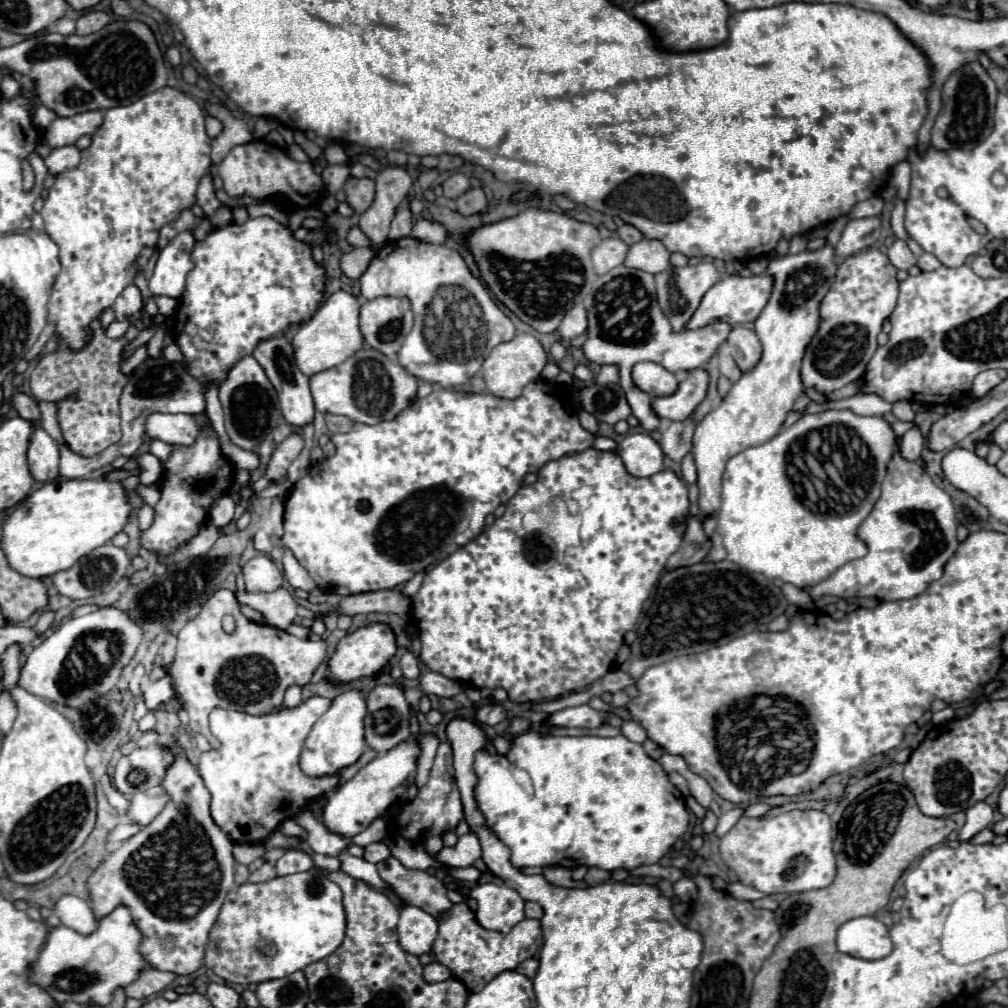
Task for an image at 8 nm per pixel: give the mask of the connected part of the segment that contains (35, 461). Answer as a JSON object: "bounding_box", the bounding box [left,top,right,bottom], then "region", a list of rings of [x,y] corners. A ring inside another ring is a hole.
{"bounding_box":[28,428,60,482],"region":[[[36,428],[30,436],[28,466],[30,474],[38,482],[50,482],[58,478],[58,452],[60,444],[42,428]]]}

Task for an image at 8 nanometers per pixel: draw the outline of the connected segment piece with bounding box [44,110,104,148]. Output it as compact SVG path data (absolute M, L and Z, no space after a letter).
M90 110L78 116L70 116L70 118L56 118L46 128L44 134L52 148L68 146L68 144L74 144L80 136L94 134L96 128L102 124L102 118L104 118L102 110Z

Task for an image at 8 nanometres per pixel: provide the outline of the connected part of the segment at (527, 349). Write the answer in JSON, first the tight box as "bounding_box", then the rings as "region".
{"bounding_box":[482,334,548,398],"region":[[[516,334],[510,342],[498,344],[482,364],[484,382],[488,386],[488,392],[500,398],[518,398],[526,384],[540,378],[540,372],[546,366],[546,362],[548,362],[548,356],[542,344],[532,334]]]}

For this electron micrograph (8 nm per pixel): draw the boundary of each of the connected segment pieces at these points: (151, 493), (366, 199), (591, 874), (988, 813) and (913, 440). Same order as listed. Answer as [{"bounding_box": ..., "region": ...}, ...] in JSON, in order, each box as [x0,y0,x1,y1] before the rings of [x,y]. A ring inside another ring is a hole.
[{"bounding_box":[138,486,160,506],"region":[[[138,486],[138,492],[140,492],[140,496],[150,504],[150,506],[154,506],[154,504],[158,504],[158,500],[160,500],[160,490],[158,488],[148,488],[148,486]]]},{"bounding_box":[344,178,374,214],"region":[[[348,178],[344,192],[346,192],[348,204],[356,212],[362,214],[374,202],[374,180],[370,180],[370,178]]]},{"bounding_box":[584,868,612,886],"region":[[[588,868],[586,876],[584,876],[584,882],[592,886],[592,884],[606,882],[606,880],[610,880],[610,878],[612,878],[612,874],[610,874],[610,872],[606,872],[606,870],[600,870],[600,868]]]},{"bounding_box":[960,802,994,840],"region":[[[978,802],[966,810],[966,824],[960,830],[960,840],[970,840],[980,830],[988,828],[994,820],[994,808],[986,802]]]},{"bounding_box":[900,426,924,462],"region":[[[914,426],[912,430],[908,430],[908,432],[902,436],[902,444],[900,444],[902,458],[904,458],[904,460],[910,460],[910,462],[916,462],[916,460],[920,458],[922,448],[924,448],[924,436],[922,436],[920,430]]]}]

